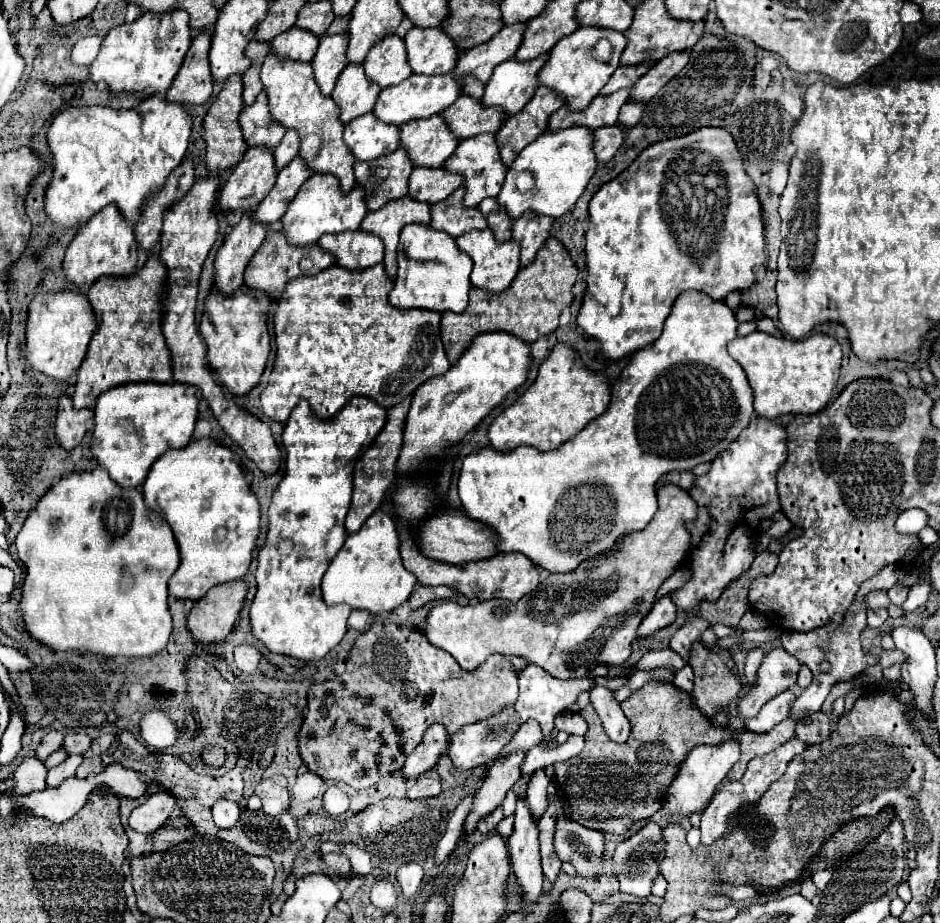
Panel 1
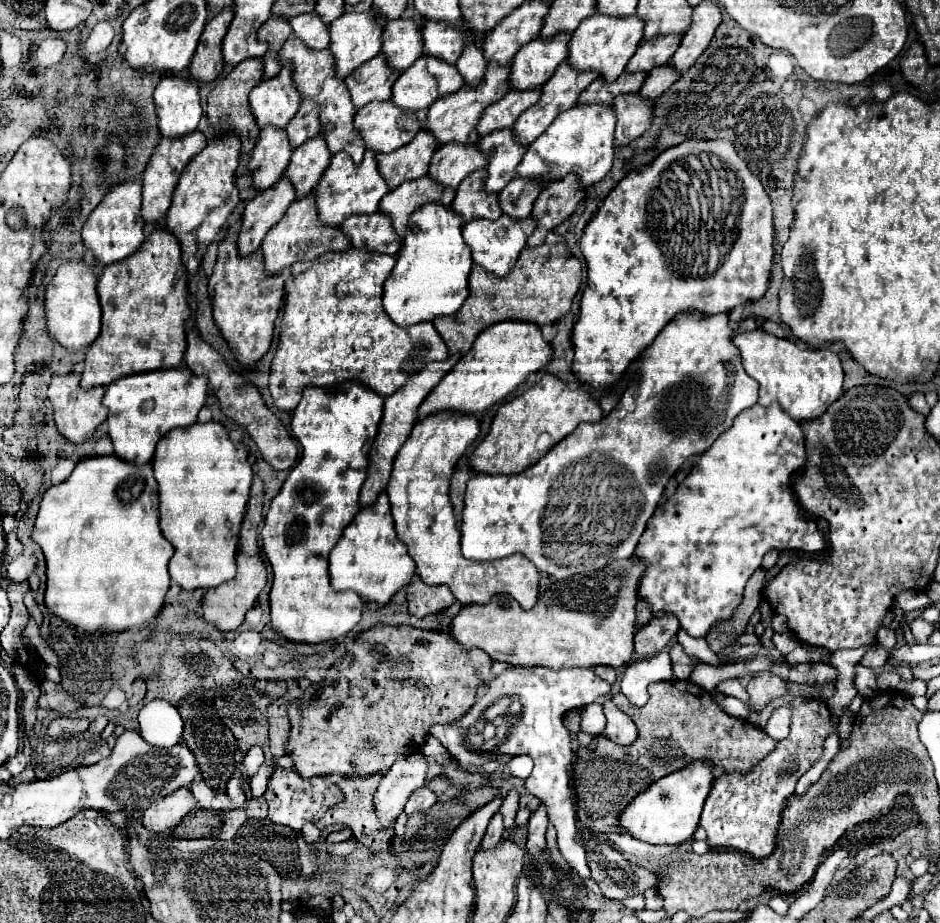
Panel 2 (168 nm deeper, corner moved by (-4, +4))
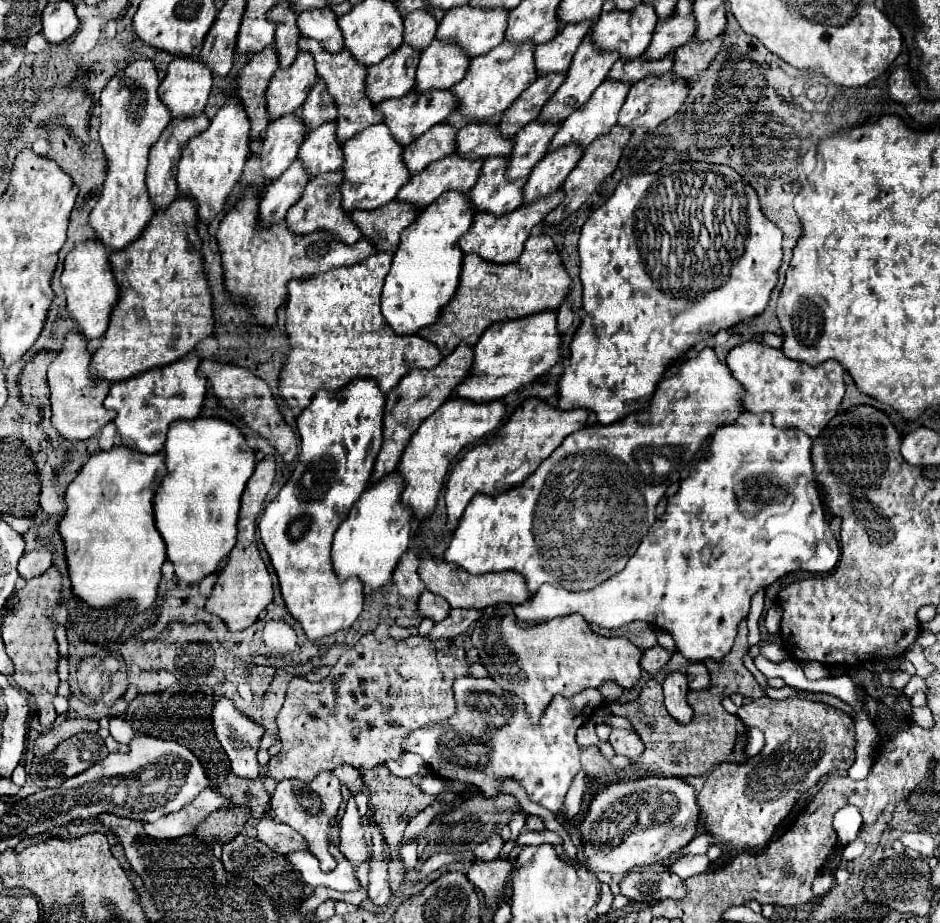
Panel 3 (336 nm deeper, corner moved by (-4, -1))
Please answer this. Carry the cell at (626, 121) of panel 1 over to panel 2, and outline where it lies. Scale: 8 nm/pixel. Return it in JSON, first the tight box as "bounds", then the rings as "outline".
{"bounds":[639,63,681,99],"outline":[[[669,63],[663,65],[663,67],[655,67],[655,69],[649,73],[647,81],[643,83],[639,95],[645,95],[645,99],[657,99],[657,97],[663,95],[679,77],[681,77],[681,73],[675,71]]]}

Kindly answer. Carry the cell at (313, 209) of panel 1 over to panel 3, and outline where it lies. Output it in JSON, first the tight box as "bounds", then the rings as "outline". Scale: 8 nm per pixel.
{"bounds":[341,124,411,210],"outline":[[[375,124],[353,136],[343,144],[343,182],[341,182],[341,210],[377,210],[395,200],[399,188],[411,178],[401,162],[401,146],[393,140],[385,124]]]}

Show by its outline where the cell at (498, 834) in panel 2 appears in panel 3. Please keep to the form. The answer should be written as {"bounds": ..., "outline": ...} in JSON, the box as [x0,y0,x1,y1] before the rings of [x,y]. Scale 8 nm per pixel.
{"bounds":[473,834,503,860],"outline":[[[491,834],[485,842],[477,844],[473,848],[473,852],[475,852],[477,860],[495,860],[499,856],[499,852],[501,852],[501,846],[503,846],[501,836],[499,834]]]}

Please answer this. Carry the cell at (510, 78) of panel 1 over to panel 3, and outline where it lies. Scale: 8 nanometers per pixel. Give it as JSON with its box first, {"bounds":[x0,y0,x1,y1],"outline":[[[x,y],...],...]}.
{"bounds":[535,22,591,74],"outline":[[[591,22],[581,24],[567,24],[551,42],[541,44],[535,48],[535,64],[537,74],[551,74],[551,72],[567,72],[575,50],[579,48],[585,34],[591,30]]]}

